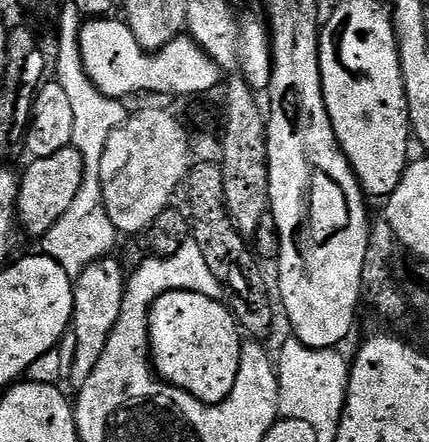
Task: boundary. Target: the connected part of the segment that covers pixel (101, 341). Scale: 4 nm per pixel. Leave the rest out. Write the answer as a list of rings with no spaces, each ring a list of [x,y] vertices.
[[[105,259],[79,274],[74,281],[74,311],[71,332],[76,332],[76,354],[70,357],[70,377],[83,383],[96,370],[122,311],[126,270],[119,260]]]

